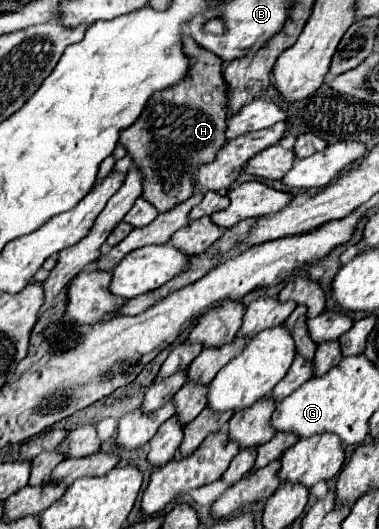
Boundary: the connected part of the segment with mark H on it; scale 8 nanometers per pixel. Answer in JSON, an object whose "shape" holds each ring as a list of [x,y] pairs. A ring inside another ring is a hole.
{"shape":[[[188,28],[184,30],[182,42],[192,66],[188,76],[180,84],[152,94],[142,116],[130,128],[122,130],[120,136],[120,144],[142,172],[144,198],[150,200],[158,212],[166,212],[194,194],[196,168],[212,162],[226,142],[228,88],[222,76],[222,60],[200,48]]]}

